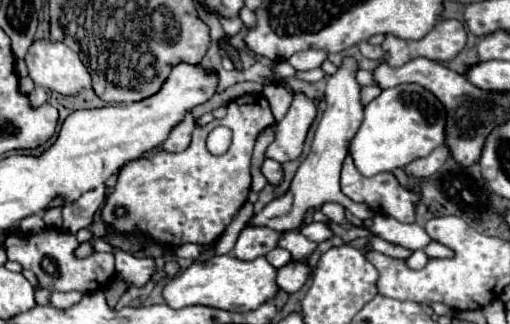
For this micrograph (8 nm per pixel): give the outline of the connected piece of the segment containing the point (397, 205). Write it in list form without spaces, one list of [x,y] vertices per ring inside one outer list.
[[[346,157],[342,165],[340,187],[348,199],[366,203],[376,213],[390,215],[402,223],[414,223],[414,207],[420,197],[418,193],[404,189],[394,175],[364,177],[356,171],[352,157]]]

